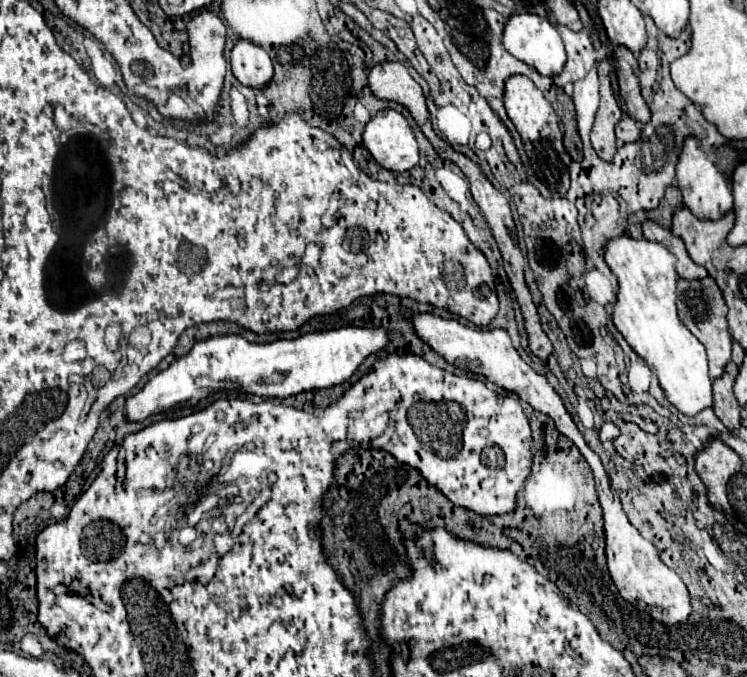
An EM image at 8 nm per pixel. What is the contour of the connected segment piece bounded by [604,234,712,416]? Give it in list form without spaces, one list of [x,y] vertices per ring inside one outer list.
[[[626,234],[608,242],[604,258],[620,284],[618,302],[612,314],[612,322],[618,332],[656,372],[666,398],[678,408],[678,412],[696,416],[700,410],[712,408],[712,380],[708,376],[706,350],[678,320],[676,312],[676,258],[658,242],[648,242],[644,238],[634,240]]]

